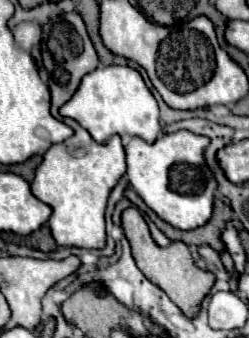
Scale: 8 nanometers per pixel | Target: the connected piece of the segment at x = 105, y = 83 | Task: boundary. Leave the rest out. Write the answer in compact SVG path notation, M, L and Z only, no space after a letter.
M98 66L82 78L78 92L60 108L62 116L76 120L86 128L98 144L106 144L110 136L138 136L148 144L162 136L160 110L142 76L128 66Z

